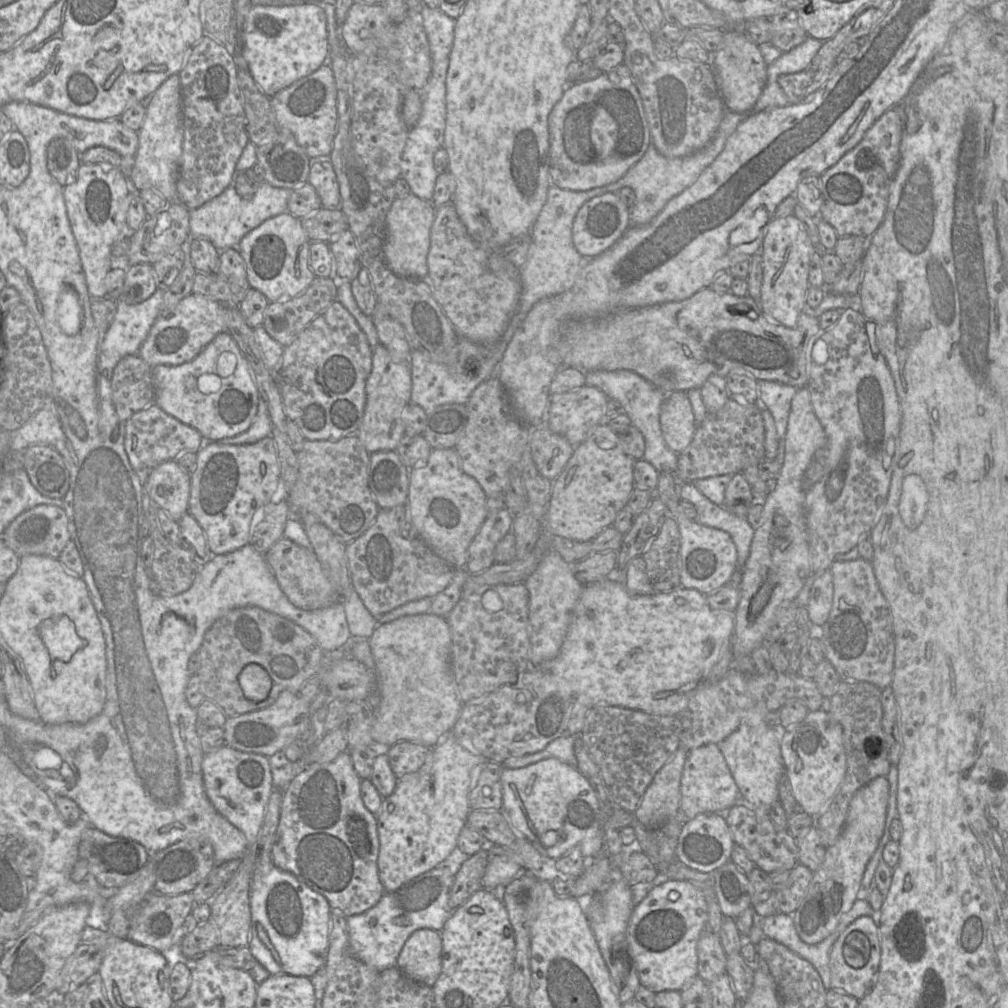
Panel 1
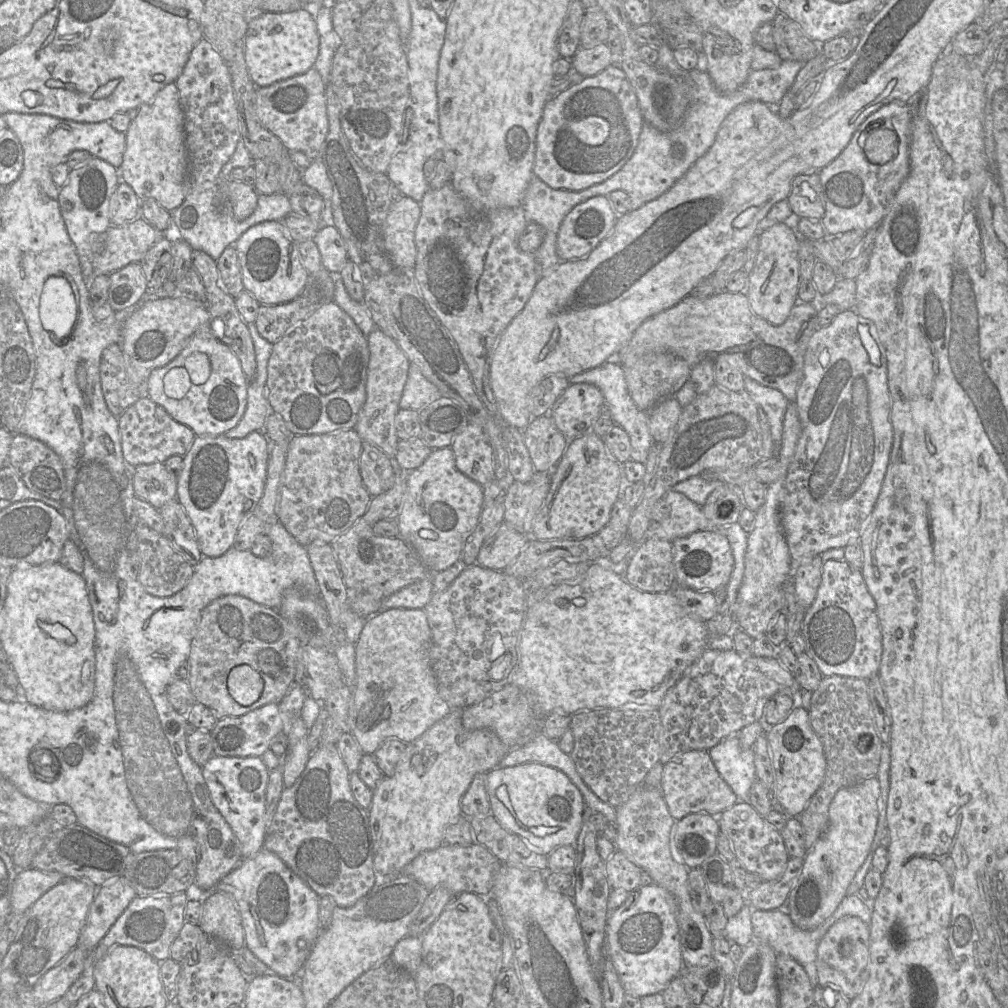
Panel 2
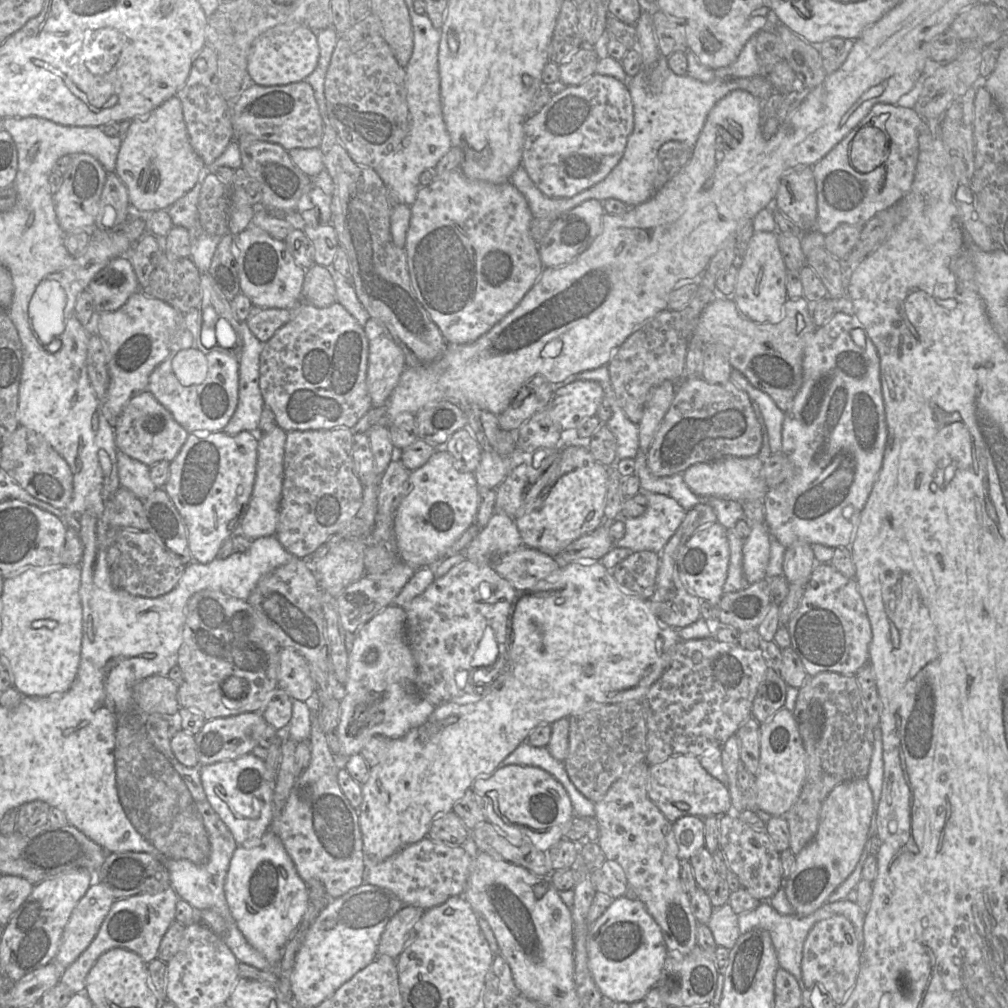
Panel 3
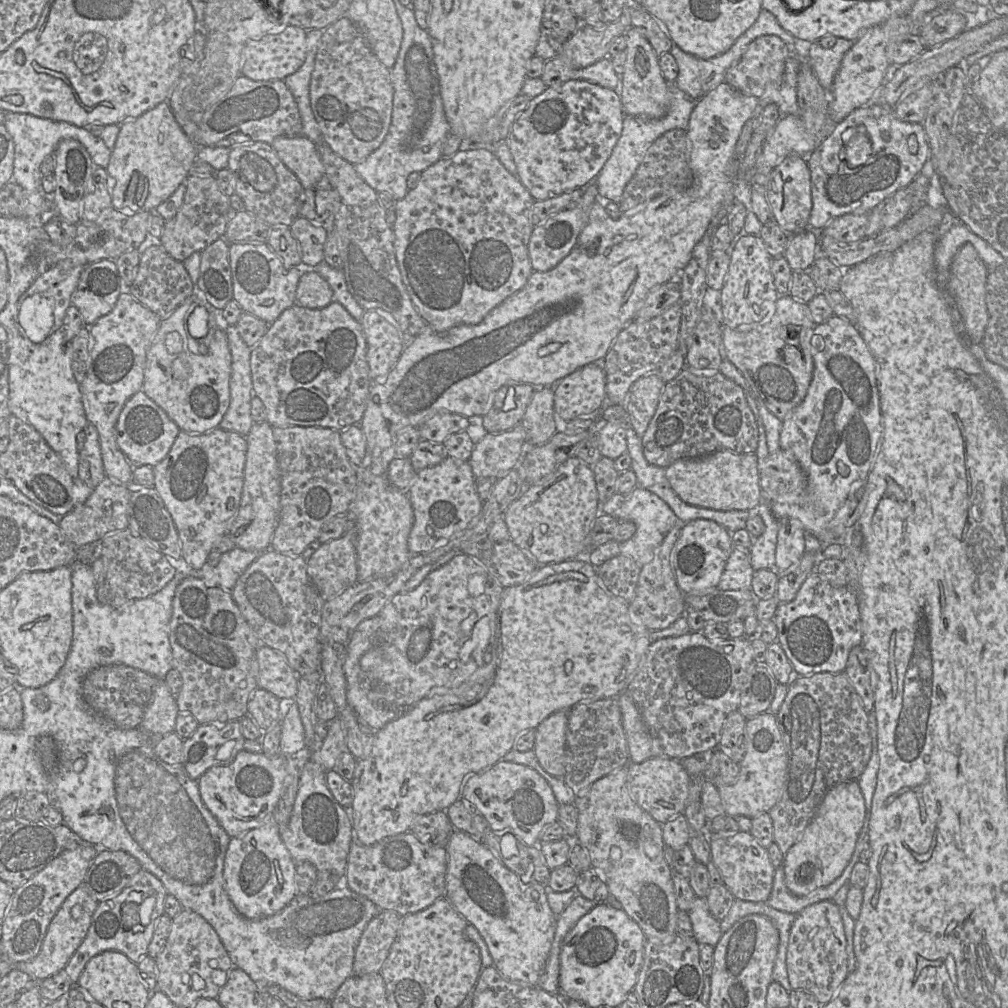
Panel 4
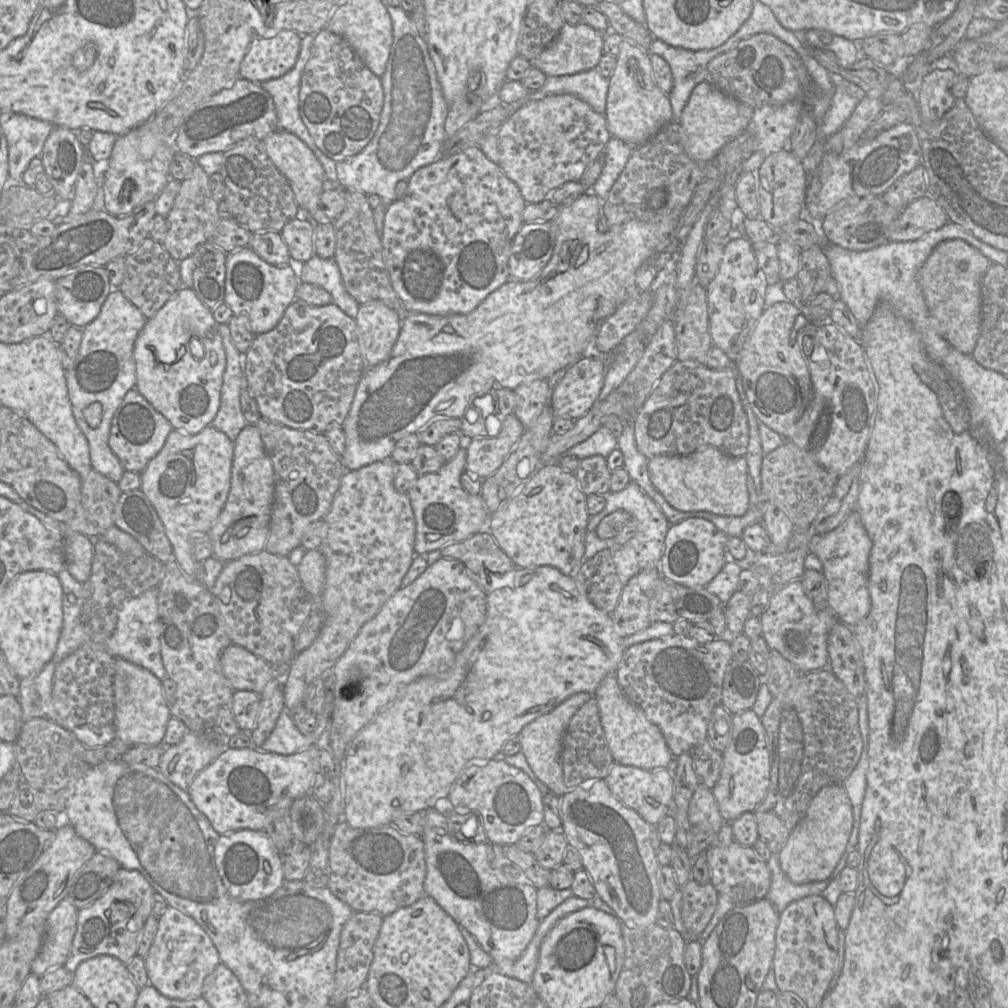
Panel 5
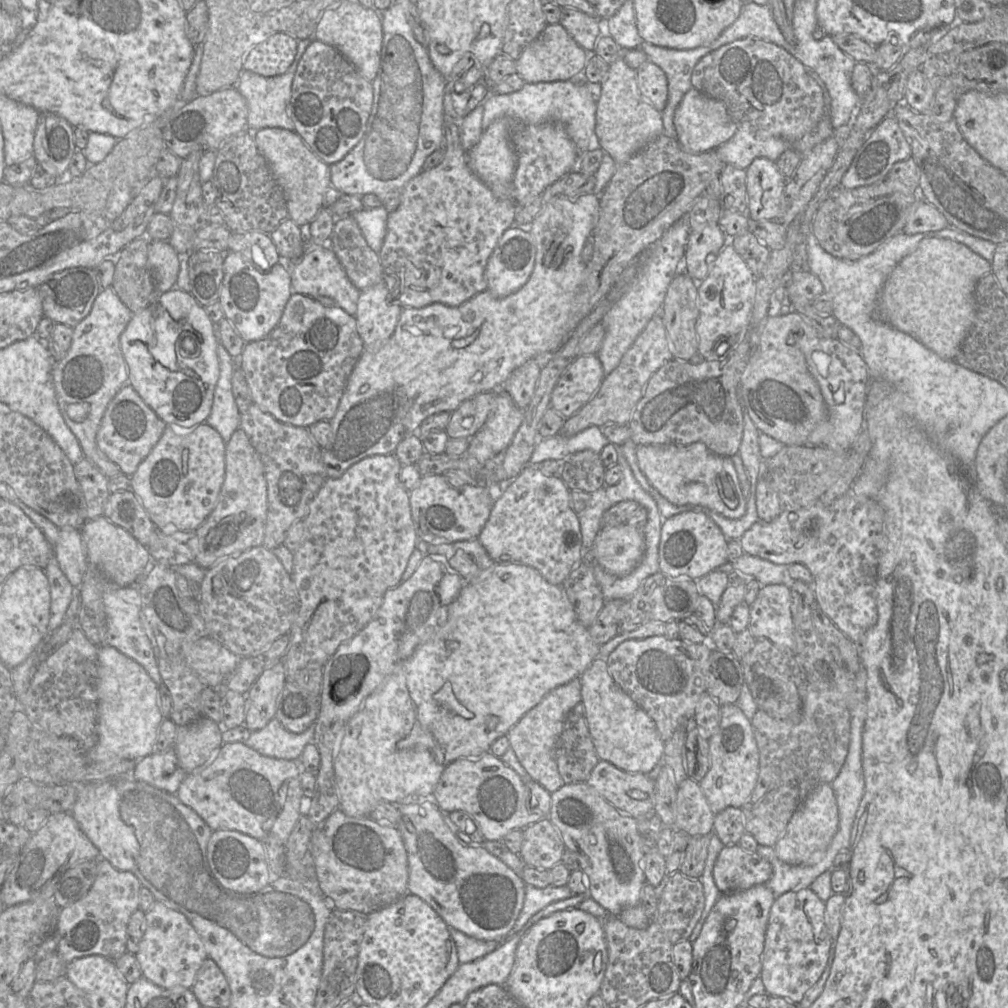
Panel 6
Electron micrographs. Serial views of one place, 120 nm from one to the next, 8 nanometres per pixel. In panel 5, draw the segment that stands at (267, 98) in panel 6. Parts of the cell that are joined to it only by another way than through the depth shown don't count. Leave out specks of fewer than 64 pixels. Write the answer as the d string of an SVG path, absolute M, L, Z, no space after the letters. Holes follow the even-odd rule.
M301 35L302 36L302 46L294 67L285 75L280 78L275 78L260 83L261 87L270 94L275 105L277 117L278 117L278 129L285 130L296 135L301 139L315 154L319 162L321 163L325 178L334 182L337 182L337 170L336 162L325 155L315 144L310 132L308 131L306 125L304 124L300 111L299 111L299 92L302 73L304 68L310 58L312 46L314 43L315 35Z

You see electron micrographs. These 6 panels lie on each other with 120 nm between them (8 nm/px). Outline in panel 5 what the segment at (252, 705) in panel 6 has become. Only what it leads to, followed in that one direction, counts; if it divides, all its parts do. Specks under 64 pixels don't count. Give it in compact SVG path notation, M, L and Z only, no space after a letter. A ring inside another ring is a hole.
M273 678L260 693L260 710L257 724L251 731L253 742L261 747L273 731L276 722L285 707L282 683Z

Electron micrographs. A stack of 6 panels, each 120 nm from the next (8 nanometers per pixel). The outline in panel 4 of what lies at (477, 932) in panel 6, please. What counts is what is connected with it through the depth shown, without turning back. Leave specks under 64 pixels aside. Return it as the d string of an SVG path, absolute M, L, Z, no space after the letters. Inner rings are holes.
M454 830L444 848L447 851L445 897L455 910L478 930L488 947L493 965L506 980L537 986L549 956L558 917L549 906L547 886L524 883L496 858L480 839L463 831Z

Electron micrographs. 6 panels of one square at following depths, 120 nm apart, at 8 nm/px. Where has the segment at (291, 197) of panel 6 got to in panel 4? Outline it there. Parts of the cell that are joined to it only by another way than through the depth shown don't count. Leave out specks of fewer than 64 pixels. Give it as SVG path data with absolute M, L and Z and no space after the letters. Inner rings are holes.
M303 135L278 137L271 146L304 189L316 190L316 184L324 175L324 168L314 142Z

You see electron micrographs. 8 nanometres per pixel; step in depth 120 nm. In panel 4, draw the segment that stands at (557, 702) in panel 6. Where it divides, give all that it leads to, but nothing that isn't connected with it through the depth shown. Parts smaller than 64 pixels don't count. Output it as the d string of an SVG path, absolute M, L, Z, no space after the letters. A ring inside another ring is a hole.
M570 708L560 709L546 717L536 728L533 751L542 768L563 778L566 771L566 732Z

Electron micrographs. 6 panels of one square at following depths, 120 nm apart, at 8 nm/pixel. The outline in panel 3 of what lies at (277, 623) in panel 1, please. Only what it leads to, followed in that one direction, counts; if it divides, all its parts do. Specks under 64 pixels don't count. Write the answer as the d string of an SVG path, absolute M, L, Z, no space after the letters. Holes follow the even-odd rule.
M210 589L195 593L187 604L183 641L178 651L177 665L183 673L183 683L178 690L180 707L199 712L207 721L248 712L262 712L268 702L268 694L278 688L280 650L278 642L266 631L266 622L246 600ZM230 676L248 681L246 697L231 699L224 694L222 684Z

